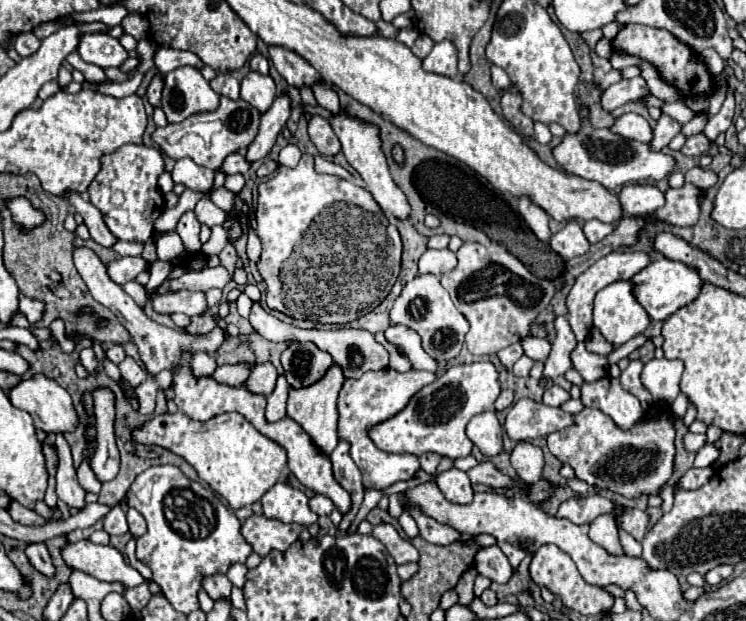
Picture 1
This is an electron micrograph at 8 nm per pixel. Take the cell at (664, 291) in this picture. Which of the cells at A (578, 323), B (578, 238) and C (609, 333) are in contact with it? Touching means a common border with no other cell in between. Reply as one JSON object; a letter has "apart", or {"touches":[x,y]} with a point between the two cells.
{"A":{"touches":[641,269]},"B":"apart","C":{"touches":[638,301]}}

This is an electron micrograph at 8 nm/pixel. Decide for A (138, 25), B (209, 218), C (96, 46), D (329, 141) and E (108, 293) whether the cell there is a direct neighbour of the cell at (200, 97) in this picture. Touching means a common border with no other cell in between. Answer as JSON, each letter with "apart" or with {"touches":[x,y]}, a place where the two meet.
{"A":"apart","B":"apart","C":"apart","D":"apart","E":"apart"}

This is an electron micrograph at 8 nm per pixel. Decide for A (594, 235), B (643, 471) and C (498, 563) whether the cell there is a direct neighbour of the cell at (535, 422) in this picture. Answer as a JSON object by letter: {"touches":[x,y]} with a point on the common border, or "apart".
{"A":"apart","B":{"touches":[562,429]},"C":"apart"}

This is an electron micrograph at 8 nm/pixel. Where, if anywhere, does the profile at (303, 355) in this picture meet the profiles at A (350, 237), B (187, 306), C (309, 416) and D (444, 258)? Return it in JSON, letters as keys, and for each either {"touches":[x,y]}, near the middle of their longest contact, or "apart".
{"A":"apart","B":"apart","C":{"touches":[314,382]},"D":"apart"}

